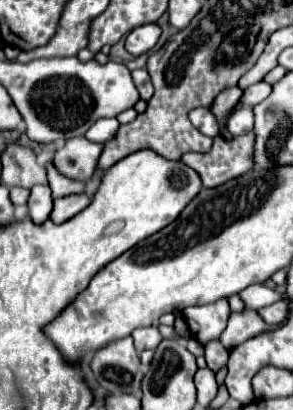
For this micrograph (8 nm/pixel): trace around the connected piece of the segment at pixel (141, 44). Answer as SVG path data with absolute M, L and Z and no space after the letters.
M147 23L147 25L139 25L135 27L125 41L125 49L133 55L139 57L147 51L151 51L155 47L155 43L159 41L161 35L161 27L157 23Z

